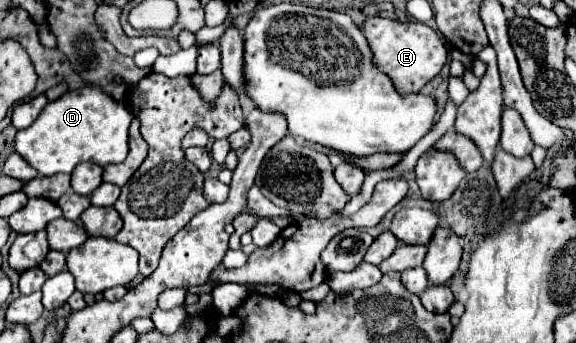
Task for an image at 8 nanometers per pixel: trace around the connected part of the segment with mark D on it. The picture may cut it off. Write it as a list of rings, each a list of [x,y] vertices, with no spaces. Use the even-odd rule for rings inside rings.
[[[84,86],[80,90],[68,90],[44,106],[32,128],[16,134],[16,152],[44,176],[58,172],[70,174],[78,162],[116,164],[128,154],[128,128],[132,118],[132,108],[126,102],[116,102],[100,88]]]

